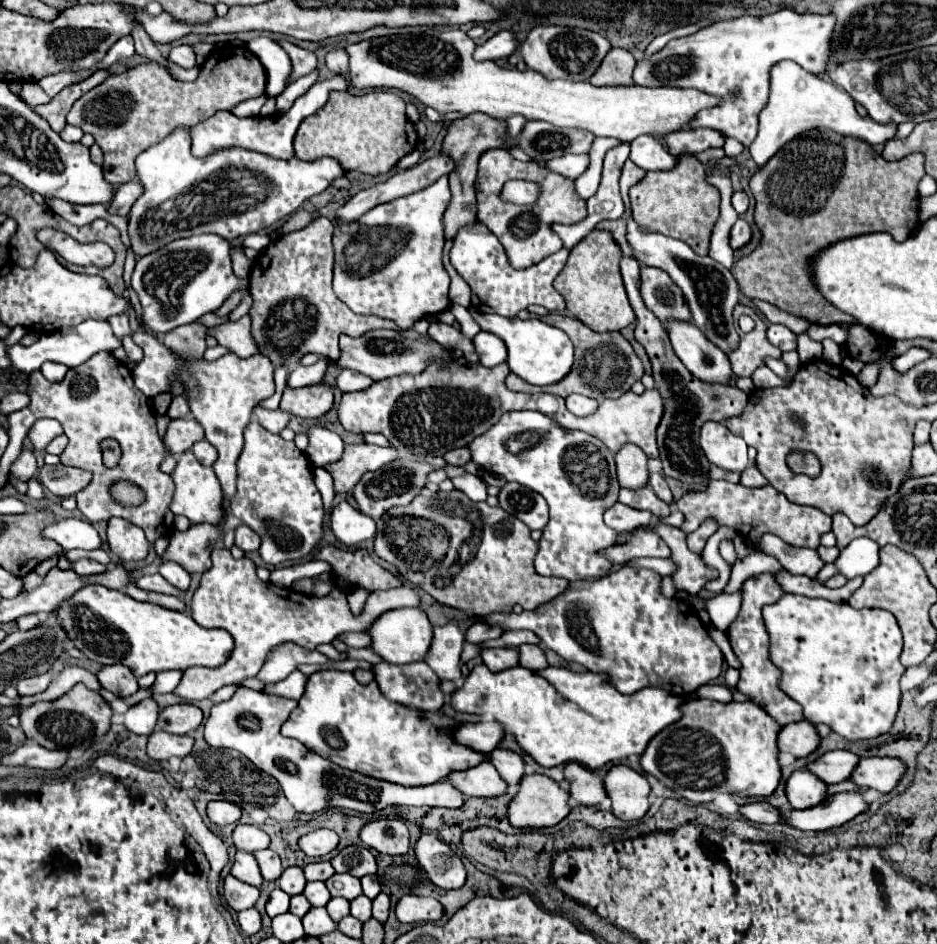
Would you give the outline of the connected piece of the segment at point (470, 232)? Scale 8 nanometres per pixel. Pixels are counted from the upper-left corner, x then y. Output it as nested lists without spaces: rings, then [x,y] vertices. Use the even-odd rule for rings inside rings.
[[[468,223],[466,227],[458,229],[454,237],[454,245],[450,249],[450,263],[460,273],[460,277],[470,285],[472,289],[472,307],[482,313],[498,313],[502,317],[516,317],[518,311],[526,309],[528,305],[542,305],[548,311],[562,311],[564,297],[554,289],[554,279],[562,271],[564,263],[568,259],[568,251],[560,249],[554,255],[546,257],[544,261],[528,267],[528,269],[514,269],[510,267],[506,253],[500,245],[500,241],[492,235],[490,229],[486,229],[482,223]]]

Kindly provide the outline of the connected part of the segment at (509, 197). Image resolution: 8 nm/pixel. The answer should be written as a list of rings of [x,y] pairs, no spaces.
[[[510,179],[504,183],[500,191],[500,199],[514,205],[534,205],[540,197],[540,185],[536,181],[524,181],[524,179]]]

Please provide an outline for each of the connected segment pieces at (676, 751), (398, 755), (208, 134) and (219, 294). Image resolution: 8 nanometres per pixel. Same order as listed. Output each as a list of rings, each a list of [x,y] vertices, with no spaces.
[[[690,699],[680,705],[680,713],[682,717],[654,735],[654,739],[650,739],[644,753],[640,755],[640,765],[646,773],[654,775],[676,795],[692,803],[712,801],[712,797],[722,791],[740,797],[768,797],[778,787],[780,765],[776,761],[776,735],[780,725],[774,723],[774,719],[762,707],[752,701],[720,703],[710,699]]]
[[[316,671],[308,677],[298,707],[282,725],[282,735],[298,739],[344,769],[406,787],[436,783],[450,771],[470,769],[488,759],[442,735],[434,719],[420,719],[418,709],[388,701],[374,681],[360,685],[344,671]]]
[[[334,75],[328,81],[318,81],[314,83],[304,95],[300,95],[292,109],[284,115],[270,115],[270,117],[236,117],[230,111],[218,111],[212,117],[200,121],[190,129],[190,137],[192,137],[192,155],[194,157],[208,157],[220,149],[230,149],[230,147],[240,147],[240,149],[250,149],[250,151],[258,151],[264,153],[268,157],[274,159],[292,159],[294,157],[294,135],[298,131],[298,125],[302,123],[302,119],[306,119],[308,115],[316,113],[326,101],[328,101],[328,93],[330,91],[346,91],[348,83],[344,81],[342,75]]]
[[[202,233],[202,235],[194,235],[194,237],[184,237],[184,239],[176,239],[172,243],[168,243],[166,247],[158,249],[156,253],[150,253],[142,259],[138,259],[134,275],[132,275],[132,287],[140,297],[140,303],[144,307],[144,327],[152,333],[166,333],[172,331],[174,327],[186,325],[196,321],[200,315],[204,313],[212,313],[216,311],[224,299],[240,287],[246,287],[246,279],[238,279],[232,273],[232,245],[214,233]]]

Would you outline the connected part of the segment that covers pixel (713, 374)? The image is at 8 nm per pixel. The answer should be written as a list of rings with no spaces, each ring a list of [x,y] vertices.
[[[666,321],[664,323],[670,343],[674,347],[674,353],[682,359],[686,369],[696,375],[704,383],[720,383],[728,385],[732,381],[732,367],[728,355],[714,347],[694,323],[682,323],[682,321]]]

